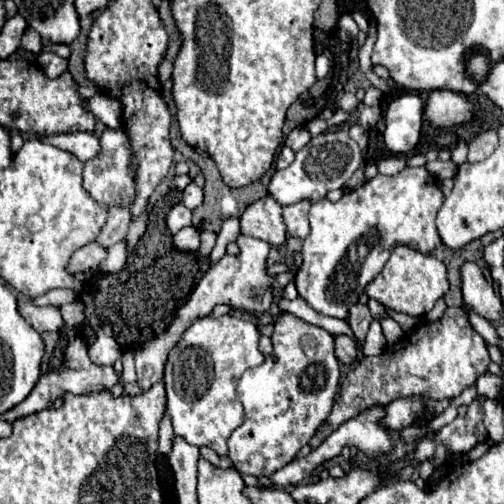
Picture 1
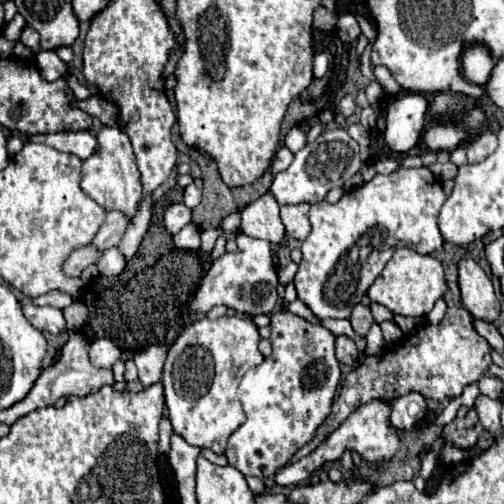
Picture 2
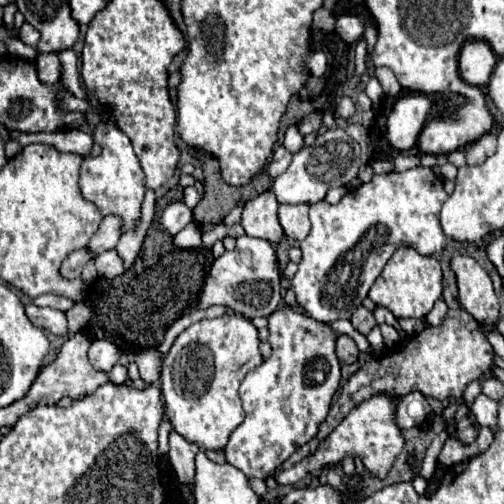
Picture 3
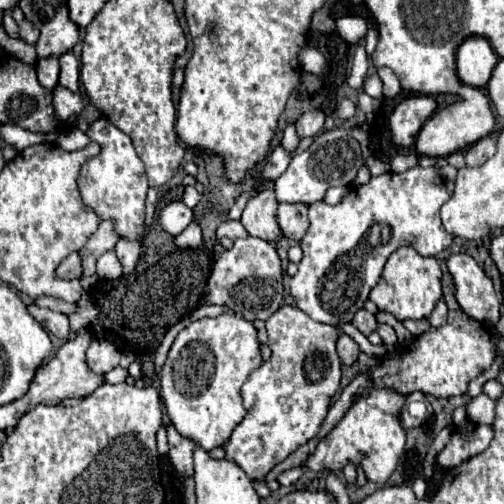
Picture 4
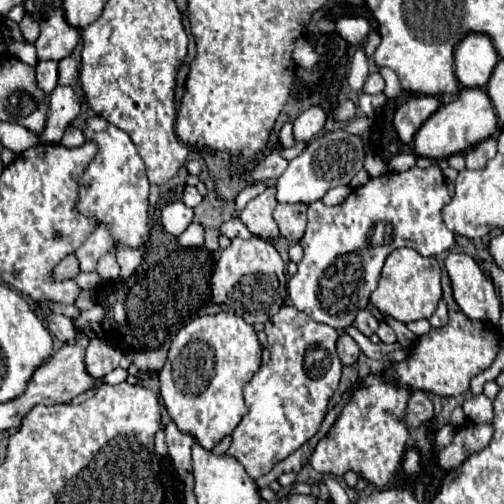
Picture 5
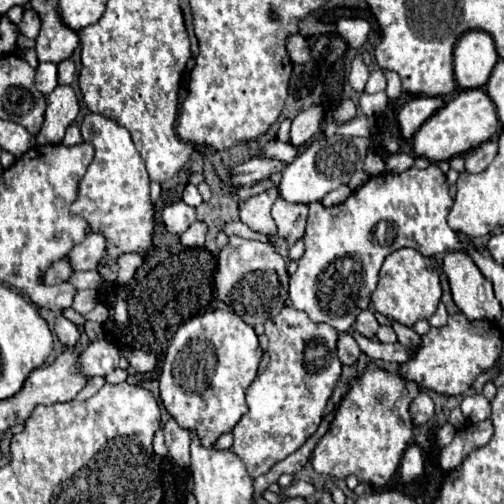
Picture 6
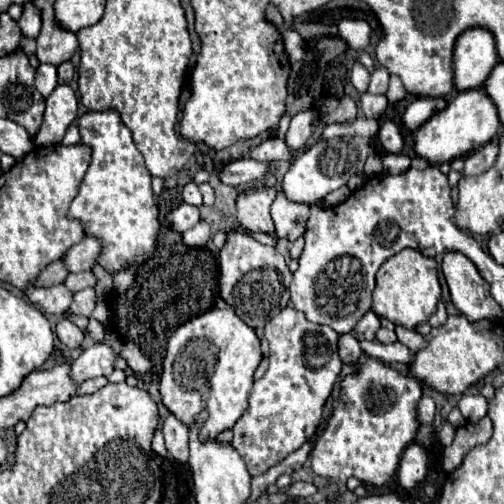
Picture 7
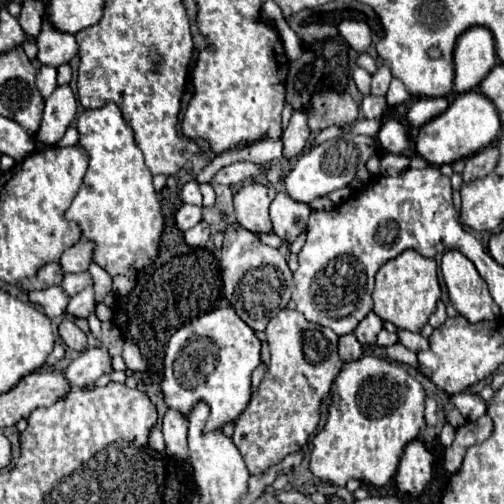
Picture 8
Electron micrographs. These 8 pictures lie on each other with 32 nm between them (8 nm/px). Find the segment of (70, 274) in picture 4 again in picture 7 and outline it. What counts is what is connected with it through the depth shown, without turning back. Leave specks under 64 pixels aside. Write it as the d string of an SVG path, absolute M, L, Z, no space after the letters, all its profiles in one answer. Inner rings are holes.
M52 262L50 266L46 266L46 270L38 276L38 280L34 282L36 286L54 286L54 284L62 284L68 276L68 268L64 268L64 262Z

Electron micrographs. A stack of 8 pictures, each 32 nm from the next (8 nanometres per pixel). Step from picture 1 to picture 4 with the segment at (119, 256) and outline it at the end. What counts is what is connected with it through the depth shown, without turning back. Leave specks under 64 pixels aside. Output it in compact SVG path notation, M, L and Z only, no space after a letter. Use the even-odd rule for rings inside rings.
M104 252L104 256L100 256L100 260L96 262L98 268L98 276L106 278L106 280L114 280L122 274L122 264L116 258L116 252Z

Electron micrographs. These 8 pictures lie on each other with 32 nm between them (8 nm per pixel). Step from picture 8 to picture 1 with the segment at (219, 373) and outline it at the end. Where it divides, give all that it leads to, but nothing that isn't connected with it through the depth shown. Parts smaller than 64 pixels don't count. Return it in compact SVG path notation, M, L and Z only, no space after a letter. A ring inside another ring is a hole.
M224 314L218 318L206 316L196 320L186 332L182 342L170 352L166 370L164 370L164 384L166 384L166 398L168 398L168 414L174 424L176 436L182 436L186 442L194 446L210 446L218 456L228 456L228 438L234 428L238 428L244 420L244 408L236 396L236 384L244 370L258 366L264 362L264 354L258 350L260 332L254 322Z

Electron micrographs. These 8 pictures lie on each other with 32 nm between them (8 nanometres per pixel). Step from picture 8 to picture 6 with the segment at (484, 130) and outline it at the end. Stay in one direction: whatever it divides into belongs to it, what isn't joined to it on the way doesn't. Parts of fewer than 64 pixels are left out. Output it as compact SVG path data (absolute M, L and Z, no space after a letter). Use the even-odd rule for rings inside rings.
M458 90L456 98L444 108L444 116L430 116L420 130L414 134L414 152L430 162L450 160L452 156L462 156L482 142L490 140L498 132L496 108L484 90Z

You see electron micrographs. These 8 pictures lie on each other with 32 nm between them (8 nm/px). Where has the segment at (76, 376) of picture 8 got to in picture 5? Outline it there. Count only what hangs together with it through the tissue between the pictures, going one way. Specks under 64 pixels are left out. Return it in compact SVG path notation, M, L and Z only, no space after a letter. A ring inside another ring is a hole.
M92 340L88 350L86 350L86 370L96 376L102 378L108 372L112 372L114 368L118 368L118 362L122 358L122 352L118 348L114 348L110 342L106 340Z

